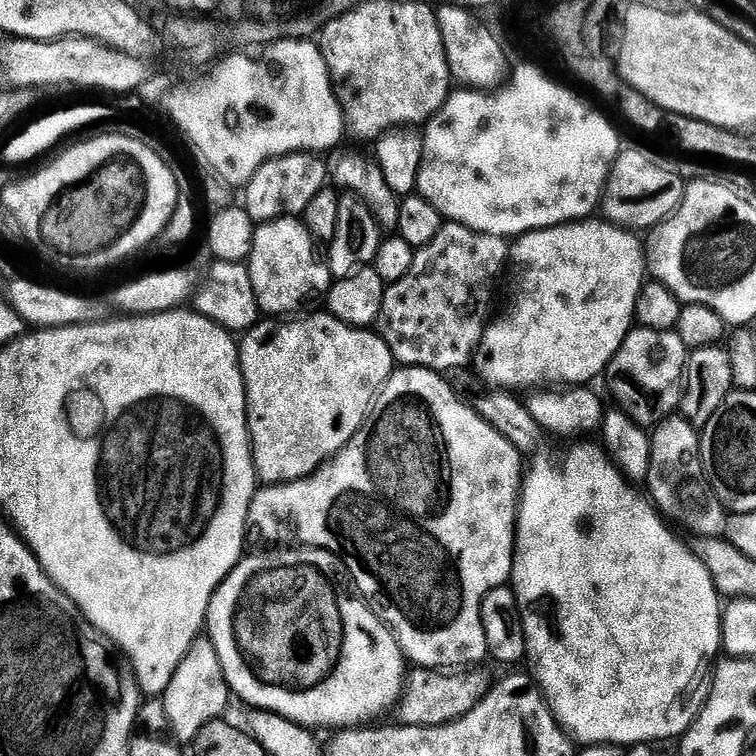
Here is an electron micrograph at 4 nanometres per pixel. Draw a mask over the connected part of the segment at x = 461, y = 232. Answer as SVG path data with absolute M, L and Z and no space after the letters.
M445 222L438 230L434 242L430 242L425 248L416 249L414 266L410 266L410 274L406 278L398 278L398 282L387 285L385 290L384 302L381 306L378 321L378 335L384 339L386 346L392 352L392 359L397 365L409 368L431 368L433 372L446 373L454 367L467 368L473 363L474 357L480 352L485 339L485 329L490 324L490 317L493 315L492 303L496 300L496 283L500 280L500 275L504 272L504 267L510 264L510 244L505 237L495 236L494 234L482 234L475 232L465 226L455 222Z

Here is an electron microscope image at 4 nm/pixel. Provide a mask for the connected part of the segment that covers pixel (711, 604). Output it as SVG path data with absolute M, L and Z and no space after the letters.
M599 443L596 444L576 444L565 452L540 450L531 457L520 489L520 506L516 514L516 553L512 555L510 587L518 598L518 610L526 634L527 667L532 667L530 675L536 687L543 692L548 709L560 727L584 746L655 745L656 740L683 737L708 701L714 661L722 652L722 597L716 591L707 566L691 552L684 540L680 541L671 532L673 529L669 521L661 515L651 499L641 489L640 493L636 489L639 487L620 471L612 456Z

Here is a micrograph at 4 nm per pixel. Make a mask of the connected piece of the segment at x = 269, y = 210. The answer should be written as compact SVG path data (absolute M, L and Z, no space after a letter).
M291 152L277 160L267 160L245 185L246 196L242 200L252 221L257 224L303 215L306 206L316 198L330 182L330 164L320 154Z

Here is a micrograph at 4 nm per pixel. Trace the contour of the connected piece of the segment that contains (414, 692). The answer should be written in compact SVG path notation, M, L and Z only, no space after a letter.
M416 668L412 673L410 672L407 673L406 687L398 701L399 723L404 726L413 724L429 728L441 724L452 724L455 720L470 714L470 710L474 710L474 706L478 706L490 691L490 684L480 676L445 674L443 671L427 668Z

